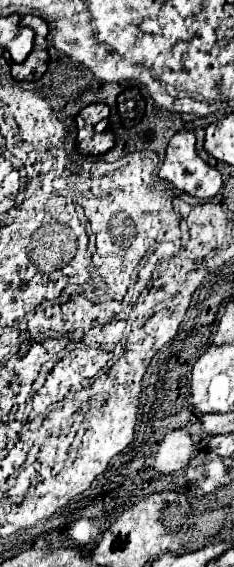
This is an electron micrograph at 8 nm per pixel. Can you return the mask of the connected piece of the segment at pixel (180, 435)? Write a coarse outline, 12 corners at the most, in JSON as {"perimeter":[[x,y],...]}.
{"perimeter":[[186,430],[168,432],[154,468],[164,474],[182,470],[198,452]]}

